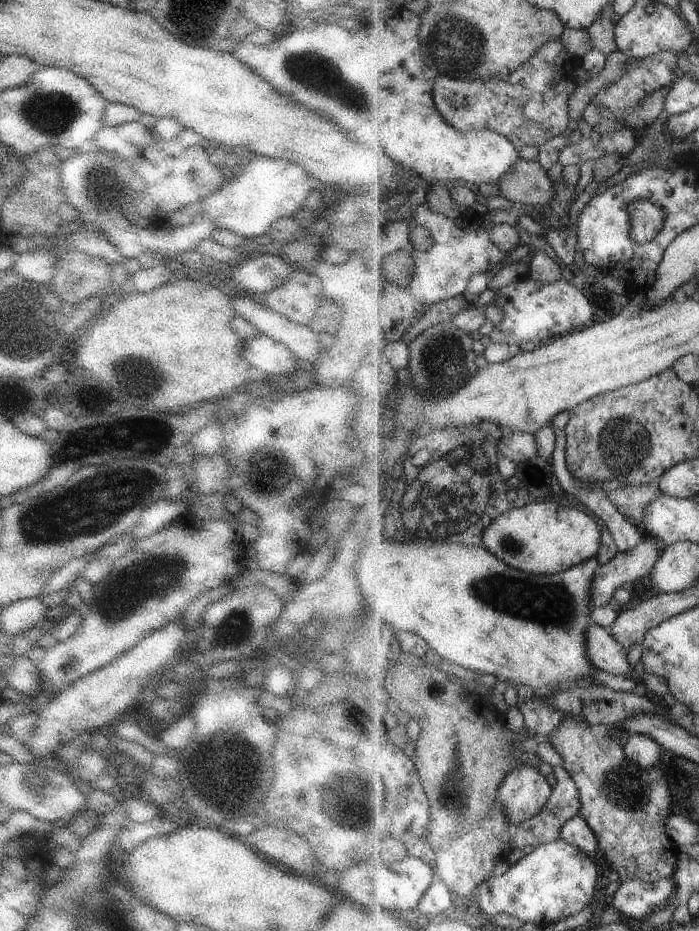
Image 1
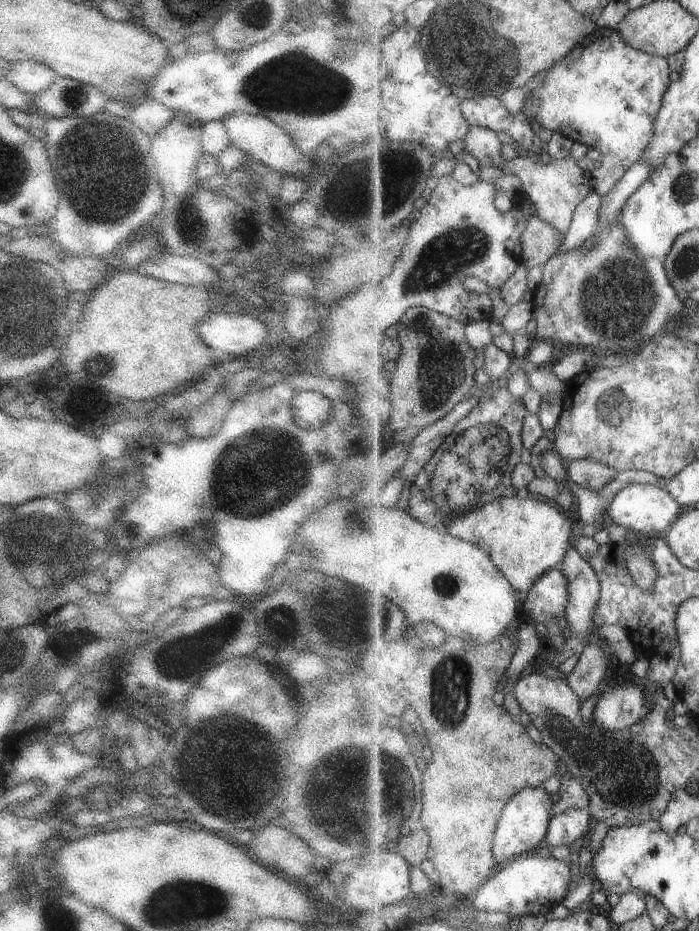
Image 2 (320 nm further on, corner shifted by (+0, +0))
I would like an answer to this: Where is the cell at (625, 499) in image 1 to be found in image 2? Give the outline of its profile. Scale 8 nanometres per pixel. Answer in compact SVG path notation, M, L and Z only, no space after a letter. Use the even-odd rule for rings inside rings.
M577 459L568 466L566 478L588 489L599 491L619 474L616 468L591 459Z

